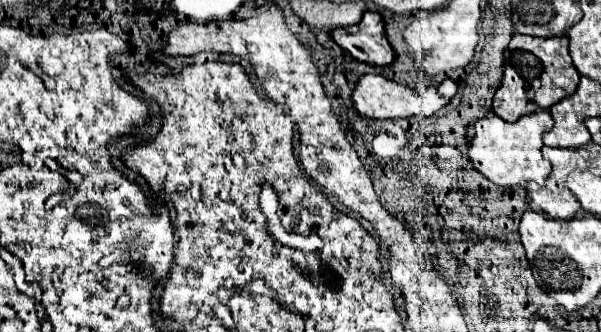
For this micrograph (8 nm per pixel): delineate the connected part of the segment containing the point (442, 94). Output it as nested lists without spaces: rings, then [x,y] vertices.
[[[363,75],[357,87],[353,89],[353,103],[359,115],[369,117],[369,119],[401,119],[401,117],[431,117],[435,115],[441,107],[445,107],[457,93],[457,83],[453,79],[445,79],[439,89],[437,87],[427,87],[427,89],[411,89],[403,87],[383,75]]]

